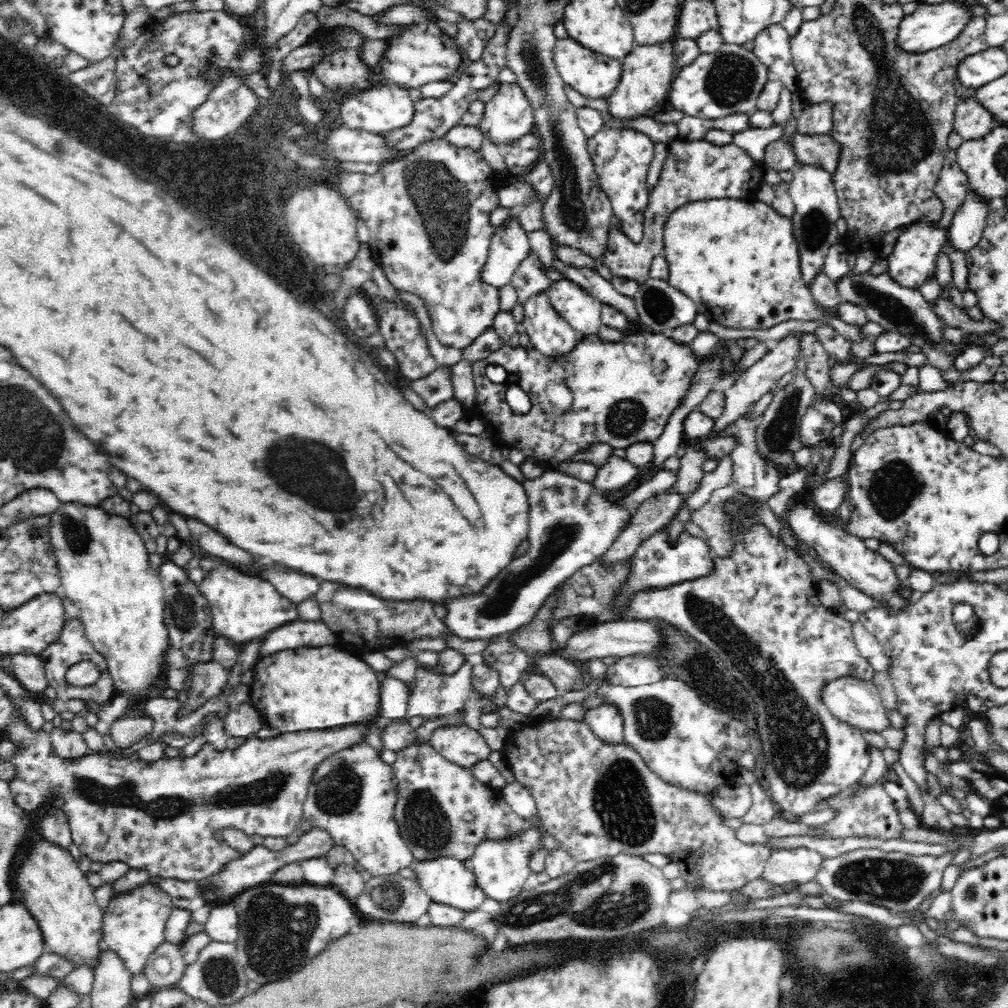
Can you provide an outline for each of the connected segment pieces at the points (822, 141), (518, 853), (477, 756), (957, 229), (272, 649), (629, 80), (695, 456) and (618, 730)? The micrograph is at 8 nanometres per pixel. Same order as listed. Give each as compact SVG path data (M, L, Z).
M796 133L793 151L796 158L804 161L805 165L814 165L832 178L837 174L842 143L836 137L830 136L830 133L818 136L802 136Z
M533 825L530 830L518 834L518 838L480 842L467 863L473 870L475 881L485 896L502 902L514 898L522 892L521 887L524 886L524 882L528 880L531 873L528 866L528 855L538 847L544 848L542 831Z
M467 724L434 728L426 740L416 738L414 744L427 744L446 760L466 768L479 760L487 759L492 751L483 736Z
M968 191L948 228L952 245L964 252L970 250L980 240L990 211L990 202L978 191Z
M290 622L270 631L270 636L264 640L260 648L260 659L270 654L278 653L284 648L298 646L334 646L338 644L338 636L324 622Z
M670 41L653 46L636 45L632 53L627 55L622 62L622 79L615 88L615 92L608 96L607 104L610 119L624 126L630 120L646 117L652 108L668 101L677 69L674 67L673 46Z
M691 445L685 448L685 454L679 458L678 480L669 488L670 491L680 491L682 493L694 490L704 476L702 466L706 462L705 456L695 450Z
M602 703L596 708L587 709L585 720L600 739L612 743L623 742L624 715L620 707Z

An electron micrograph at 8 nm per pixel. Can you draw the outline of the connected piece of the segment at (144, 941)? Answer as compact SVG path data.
M147 883L136 890L111 898L103 909L102 934L104 948L110 950L124 963L129 974L144 974L148 960L165 941L164 925L171 908L172 897Z

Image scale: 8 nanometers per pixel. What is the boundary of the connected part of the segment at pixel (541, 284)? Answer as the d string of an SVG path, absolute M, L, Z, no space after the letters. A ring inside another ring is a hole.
M530 252L528 258L520 262L516 272L512 274L510 284L516 288L517 302L523 304L532 293L546 291L552 282L544 271L544 264L541 264L539 258Z

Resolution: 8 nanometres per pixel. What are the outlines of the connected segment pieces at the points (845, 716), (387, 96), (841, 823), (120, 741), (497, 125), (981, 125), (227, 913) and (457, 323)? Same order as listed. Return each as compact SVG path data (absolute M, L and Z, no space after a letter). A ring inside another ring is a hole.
M838 677L829 680L819 692L821 703L838 720L849 724L863 732L882 732L889 728L887 711L882 706L882 699L878 694L876 685L870 680L862 680L858 677Z
M387 84L378 88L368 87L368 90L344 95L340 102L341 122L348 128L364 129L368 132L380 135L387 133L390 129L398 128L409 123L414 116L414 103L409 96L408 89Z
M886 777L883 781L873 783L870 788L852 787L847 792L832 796L824 803L824 808L832 808L836 816L823 825L824 838L839 837L868 837L876 836L882 839L898 838L902 836L903 826L898 820L893 799L887 795L884 789Z
M150 716L136 718L117 718L110 724L109 734L118 750L128 748L150 736L153 720Z
M502 83L498 93L488 102L485 102L484 114L477 126L486 140L496 144L500 150L518 140L521 136L535 129L534 110L524 90L517 83Z
M968 94L966 98L957 98L954 129L965 141L984 136L994 124L993 114L985 108L985 105L974 94Z
M234 904L215 906L209 912L205 931L212 940L221 943L236 943L240 934L238 909Z
M430 137L429 139L424 139L420 144L412 147L407 152L400 153L395 159L384 161L380 164L378 172L374 172L374 174L339 170L335 180L330 182L348 201L350 208L358 218L367 224L370 238L368 245L376 254L378 264L394 288L400 292L413 293L425 302L429 317L432 319L434 334L438 338L438 342L442 346L446 346L446 348L458 348L458 350L462 351L464 348L468 348L480 334L484 334L488 328L493 327L495 317L501 312L498 289L483 284L480 279L480 271L482 265L485 263L492 242L492 236L496 234L496 226L492 225L490 216L492 216L492 212L496 208L501 207L500 202L498 202L498 192L508 186L506 178L506 176L495 176L494 170L490 168L490 164L486 162L482 152L478 151L478 149L474 147L460 147L460 145L450 143L445 137Z

